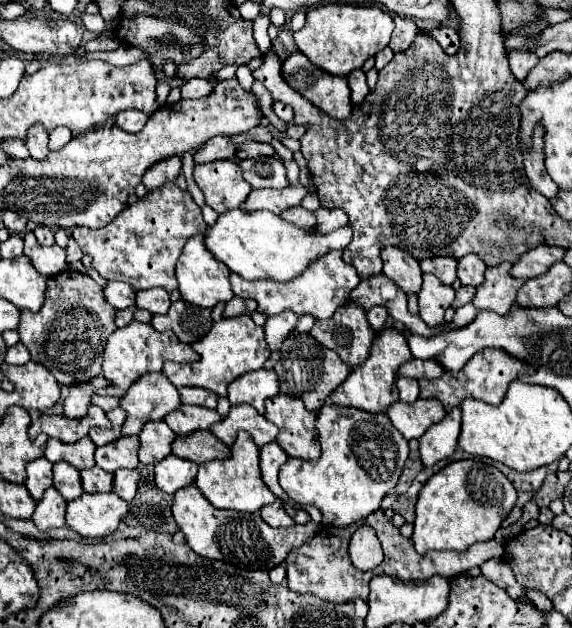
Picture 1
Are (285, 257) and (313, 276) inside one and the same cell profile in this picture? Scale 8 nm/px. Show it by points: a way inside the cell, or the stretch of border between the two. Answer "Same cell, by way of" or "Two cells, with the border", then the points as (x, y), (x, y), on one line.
Two cells, with the border (254, 281), (272, 280), (278, 283), (290, 283), (291, 280), (294, 280), (299, 274), (306, 271), (322, 255), (327, 255), (330, 251), (343, 252)

